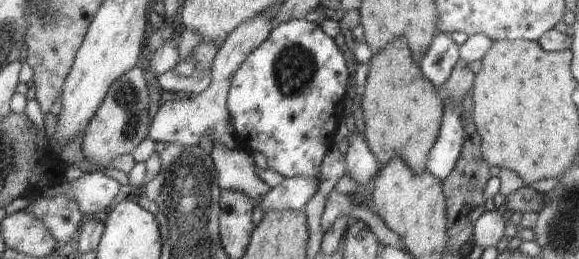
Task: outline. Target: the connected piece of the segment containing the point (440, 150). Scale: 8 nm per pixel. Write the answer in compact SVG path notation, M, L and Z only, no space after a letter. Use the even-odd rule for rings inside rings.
M462 103L444 105L440 133L428 152L425 168L438 181L444 181L461 154L464 130L461 124Z

